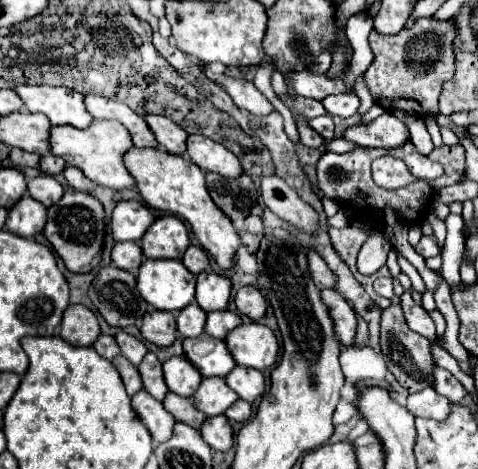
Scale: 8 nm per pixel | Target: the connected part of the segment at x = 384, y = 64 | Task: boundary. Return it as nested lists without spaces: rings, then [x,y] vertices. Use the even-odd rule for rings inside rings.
[[[433,16],[419,18],[411,28],[403,28],[393,36],[385,36],[373,30],[369,46],[375,54],[375,60],[363,76],[373,102],[389,112],[417,114],[419,118],[437,118],[443,84],[455,76],[455,38],[455,22],[435,20]]]

